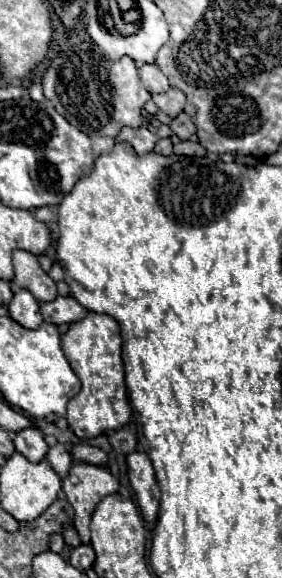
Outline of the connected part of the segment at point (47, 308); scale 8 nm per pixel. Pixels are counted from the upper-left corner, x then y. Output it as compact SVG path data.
M57 296L53 302L41 304L41 314L49 324L73 324L81 320L87 314L87 310L71 296Z

